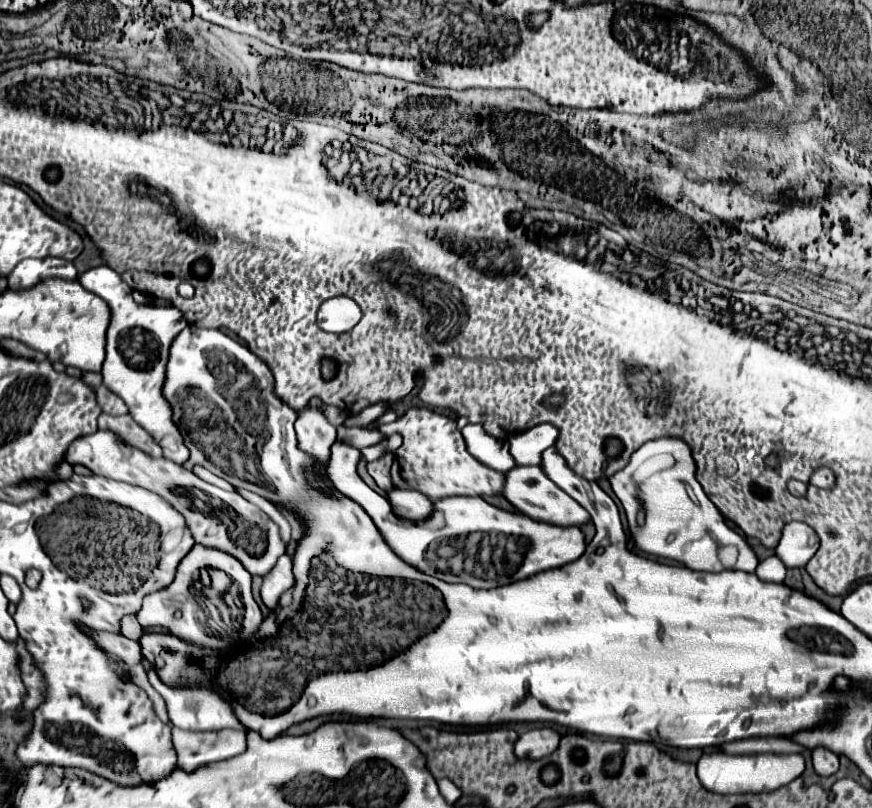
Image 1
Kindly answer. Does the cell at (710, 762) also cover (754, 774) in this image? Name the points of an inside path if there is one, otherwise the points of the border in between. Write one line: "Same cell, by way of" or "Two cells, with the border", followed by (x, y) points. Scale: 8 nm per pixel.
Same cell, by way of (732, 769)

